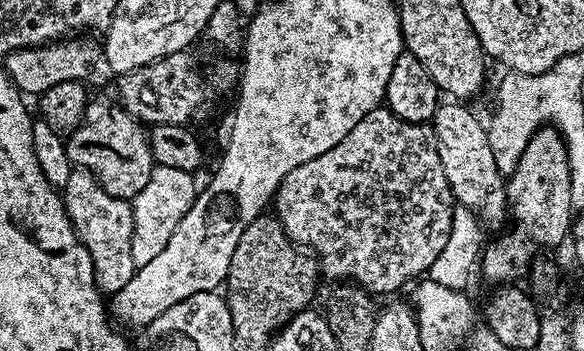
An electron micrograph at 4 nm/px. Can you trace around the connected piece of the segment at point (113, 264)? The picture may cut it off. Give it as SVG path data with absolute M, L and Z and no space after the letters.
M75 168L66 180L62 189L64 208L72 221L76 235L86 245L92 258L96 285L105 296L115 295L122 285L127 285L130 277L134 277L136 266L132 256L132 242L134 241L134 213L129 200L110 197L102 185L86 169Z

